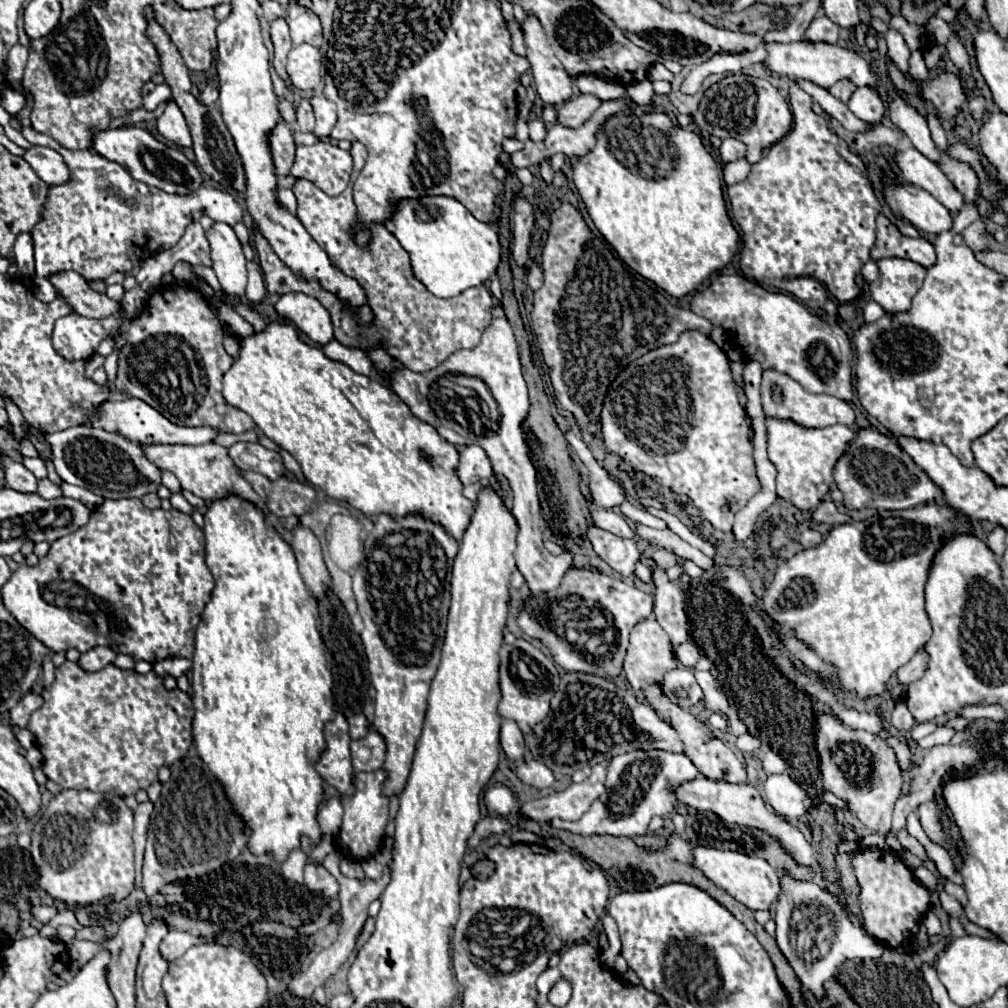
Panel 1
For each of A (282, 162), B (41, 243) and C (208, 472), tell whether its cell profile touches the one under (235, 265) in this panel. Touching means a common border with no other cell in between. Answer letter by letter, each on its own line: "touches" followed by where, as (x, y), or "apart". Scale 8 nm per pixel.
A: apart
B: touches (223, 221)
C: apart

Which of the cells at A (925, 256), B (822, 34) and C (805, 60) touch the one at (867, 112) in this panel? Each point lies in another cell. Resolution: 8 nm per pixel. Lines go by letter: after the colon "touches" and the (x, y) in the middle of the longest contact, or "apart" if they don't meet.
A: apart
B: apart
C: touches (868, 86)

